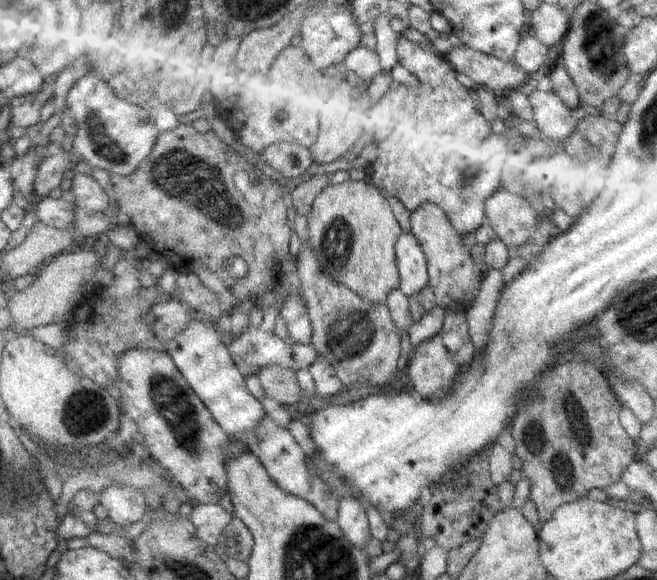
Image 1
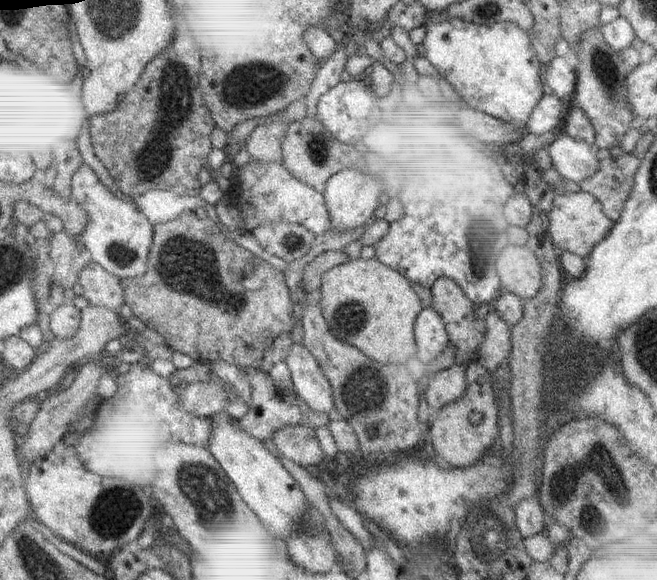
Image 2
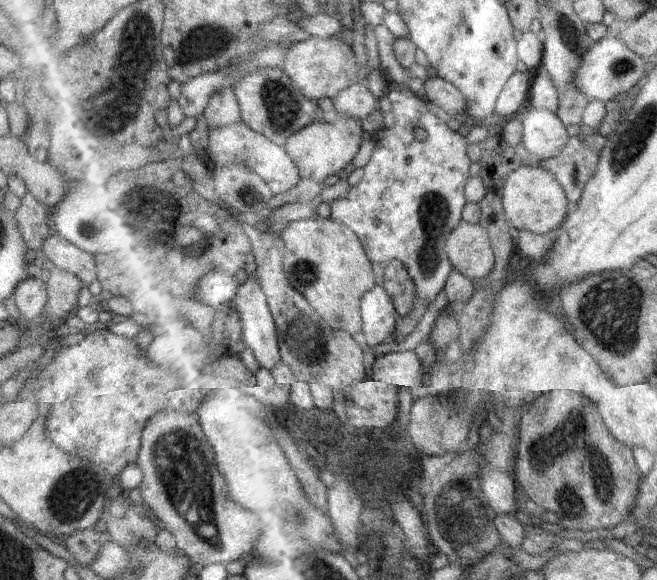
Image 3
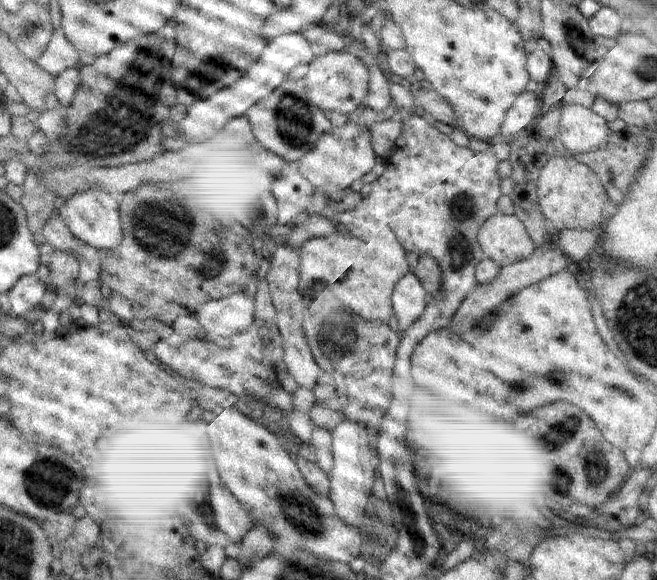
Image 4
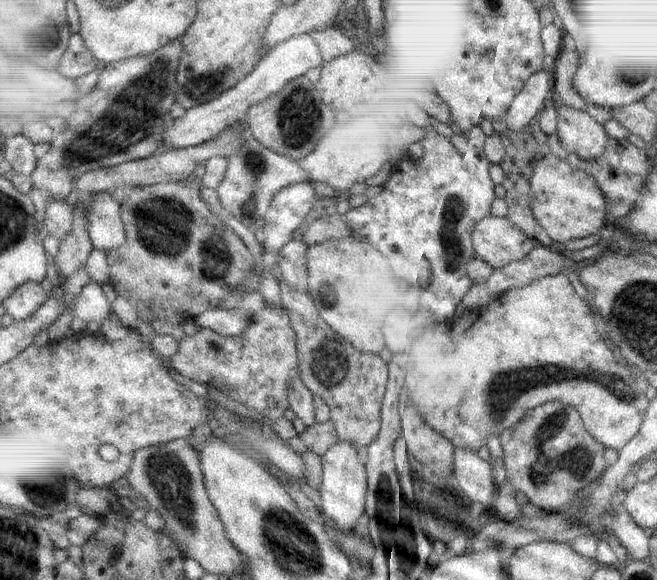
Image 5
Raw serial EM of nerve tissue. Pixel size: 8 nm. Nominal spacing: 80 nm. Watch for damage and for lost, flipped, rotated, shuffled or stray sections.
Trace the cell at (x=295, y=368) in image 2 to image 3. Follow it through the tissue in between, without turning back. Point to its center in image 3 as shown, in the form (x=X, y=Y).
(x=262, y=336)

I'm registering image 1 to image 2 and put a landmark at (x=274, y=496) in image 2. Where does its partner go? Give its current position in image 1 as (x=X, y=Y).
(x=244, y=426)

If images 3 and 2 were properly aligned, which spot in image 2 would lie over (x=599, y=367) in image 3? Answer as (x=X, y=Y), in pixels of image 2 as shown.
(x=655, y=402)

